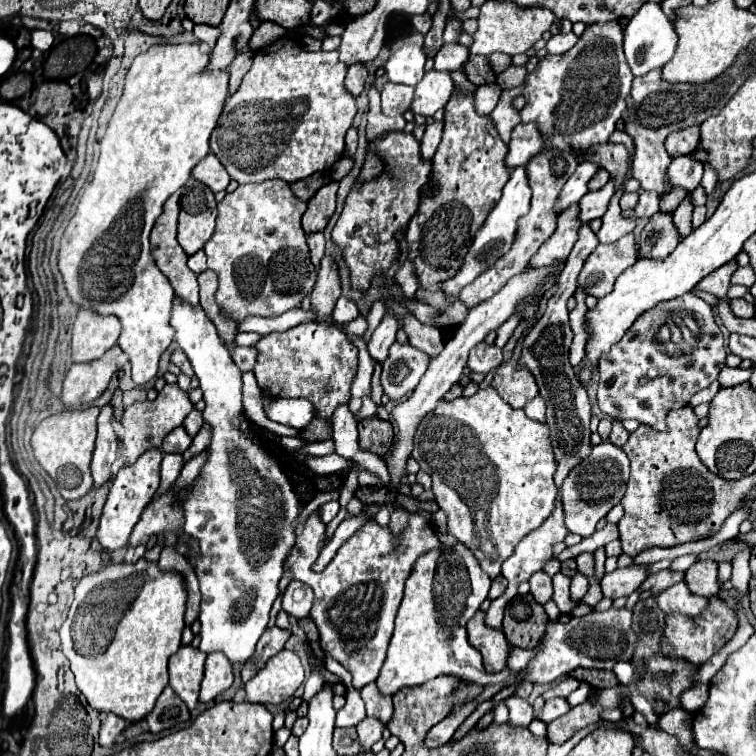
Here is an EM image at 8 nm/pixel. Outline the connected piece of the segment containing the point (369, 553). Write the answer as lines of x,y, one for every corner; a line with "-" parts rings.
412,513
408,529
396,541
392,541
388,527
378,527
374,521
368,521
338,549
330,565
318,573
320,585
318,589
314,587
316,599
310,617
318,627
320,645
350,671
356,689
376,681
394,631
394,617
404,595
404,581
414,561
434,547
440,547
440,541
432,525
420,513

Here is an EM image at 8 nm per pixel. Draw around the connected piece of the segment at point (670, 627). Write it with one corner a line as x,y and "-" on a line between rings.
710,597
708,609
704,609
700,617
682,617
680,613
666,613
660,651
670,659
684,659
692,665
702,665
732,639
736,627
738,627
736,611
720,597

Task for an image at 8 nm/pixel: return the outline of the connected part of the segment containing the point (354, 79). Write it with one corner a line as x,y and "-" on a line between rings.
352,65
348,67
348,75
346,75
346,81
344,81
344,87
346,91
352,95
352,97
358,97
364,89
364,81
366,81
366,67
364,65

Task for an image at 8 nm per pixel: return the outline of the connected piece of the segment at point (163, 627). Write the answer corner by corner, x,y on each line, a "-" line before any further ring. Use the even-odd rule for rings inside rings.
140,559
136,565
106,565
98,573
80,579
68,619
60,629
60,637
62,651
68,657
70,669
76,677
76,687
92,709
100,713
114,713
128,723
136,723
152,711
156,699
168,685
168,657
180,647
184,605
184,579
172,571
160,571
156,563
148,563
144,559

